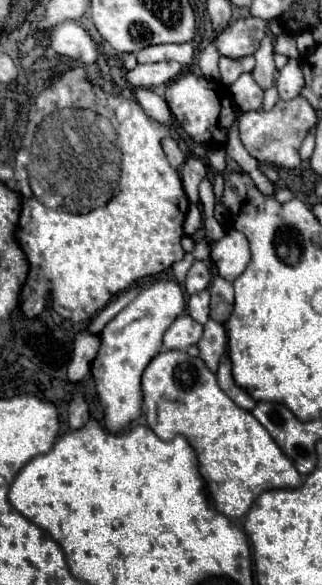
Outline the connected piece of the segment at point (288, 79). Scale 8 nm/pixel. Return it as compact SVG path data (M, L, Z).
M291 59L283 69L281 69L281 75L277 79L277 89L279 89L279 97L289 101L293 97L299 95L303 87L303 73L301 73L301 67L299 67L299 61L297 59Z

